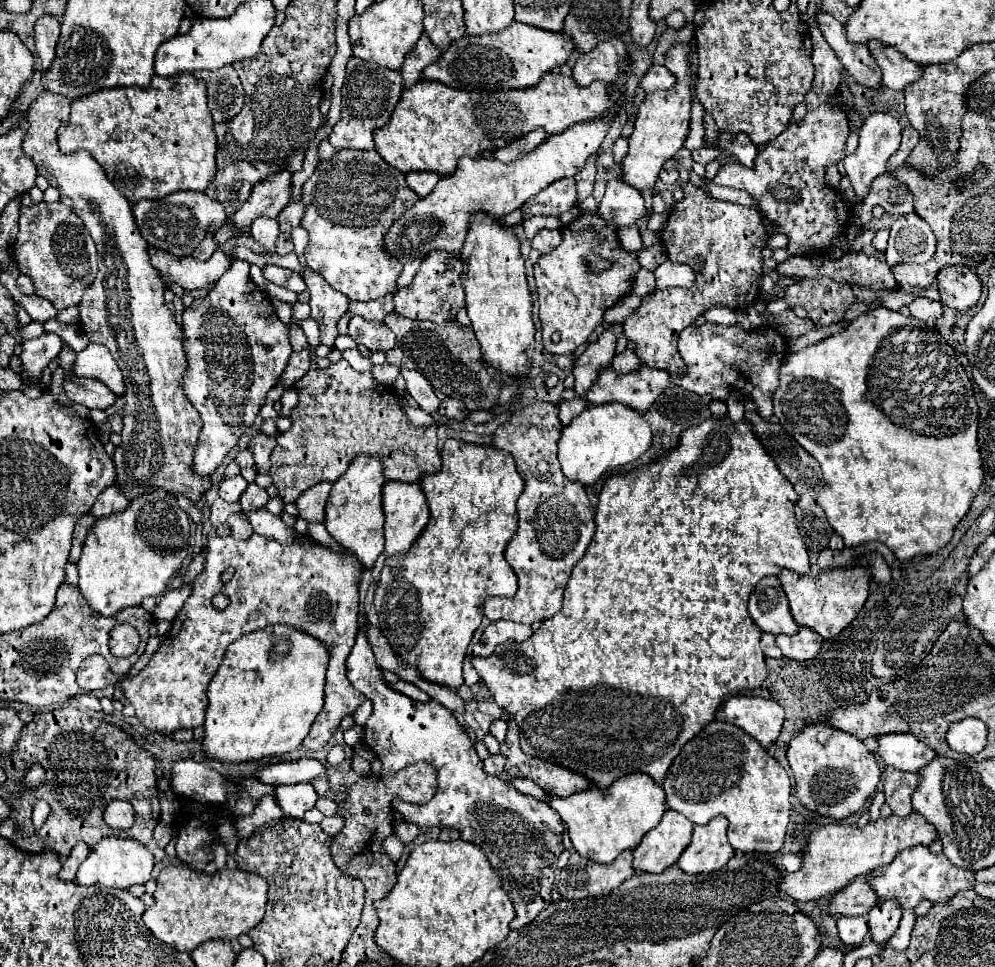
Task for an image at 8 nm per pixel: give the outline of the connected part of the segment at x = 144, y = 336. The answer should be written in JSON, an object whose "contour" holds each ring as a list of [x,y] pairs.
{"contour":[[[41,91],[35,99],[31,99],[27,109],[27,135],[23,139],[23,151],[27,157],[35,161],[35,167],[39,175],[43,175],[51,187],[55,187],[61,193],[61,203],[71,207],[89,229],[95,245],[97,245],[97,257],[99,257],[99,273],[93,281],[93,285],[85,291],[81,303],[79,303],[79,315],[81,315],[81,331],[89,337],[91,343],[105,345],[113,359],[117,361],[123,377],[125,377],[125,417],[123,417],[123,433],[121,433],[121,447],[117,447],[113,461],[117,467],[117,485],[125,493],[129,501],[137,499],[143,493],[151,493],[153,489],[165,489],[171,495],[185,495],[191,501],[199,501],[201,495],[211,487],[209,477],[199,477],[191,469],[193,451],[197,445],[197,437],[201,431],[201,417],[195,411],[195,407],[189,403],[181,389],[181,377],[187,371],[187,359],[183,351],[183,331],[175,323],[173,313],[167,309],[163,301],[165,285],[157,273],[157,269],[151,267],[147,257],[147,241],[141,237],[129,201],[113,187],[113,183],[103,173],[101,165],[87,153],[87,151],[75,151],[75,153],[61,153],[57,145],[57,125],[65,117],[69,117],[69,105],[71,101],[65,101],[65,97],[57,97],[57,93]]]}

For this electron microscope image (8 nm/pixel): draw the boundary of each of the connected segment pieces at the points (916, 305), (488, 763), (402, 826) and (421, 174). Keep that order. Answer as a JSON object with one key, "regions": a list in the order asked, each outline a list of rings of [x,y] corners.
{"regions":[[[[915,299],[911,305],[909,305],[909,311],[915,319],[921,319],[921,321],[933,321],[933,319],[939,319],[943,315],[943,305],[931,301],[931,299]]],[[[500,753],[497,755],[491,755],[483,762],[483,769],[490,775],[499,775],[504,771],[506,763],[506,757]]],[[[401,821],[399,823],[399,833],[395,833],[403,843],[411,843],[417,835],[419,835],[419,827],[417,825],[413,825],[413,823],[405,823],[405,821]]],[[[411,171],[411,173],[407,173],[407,185],[419,197],[429,195],[439,179],[441,179],[441,175],[439,173],[431,173],[431,171]]]]}

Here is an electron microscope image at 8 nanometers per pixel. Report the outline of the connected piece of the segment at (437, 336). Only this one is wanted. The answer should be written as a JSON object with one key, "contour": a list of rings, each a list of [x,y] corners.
{"contour":[[[389,313],[383,323],[395,333],[397,343],[389,349],[387,363],[407,367],[423,373],[431,385],[447,397],[459,399],[469,411],[489,411],[495,407],[501,391],[501,371],[491,369],[479,355],[479,341],[471,327],[463,327],[457,321],[445,325],[433,325],[431,321],[411,321]]]}

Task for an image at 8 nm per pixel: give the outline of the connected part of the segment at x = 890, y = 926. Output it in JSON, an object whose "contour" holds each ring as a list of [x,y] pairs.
{"contour":[[[883,901],[875,905],[869,911],[869,919],[867,919],[871,939],[875,943],[887,943],[897,931],[899,921],[901,921],[901,907],[897,905],[897,901]]]}

